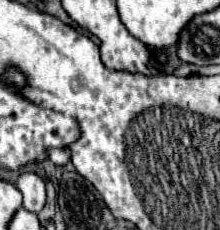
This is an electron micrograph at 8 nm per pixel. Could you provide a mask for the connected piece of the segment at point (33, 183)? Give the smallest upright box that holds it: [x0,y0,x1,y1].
[17,171,45,213]

